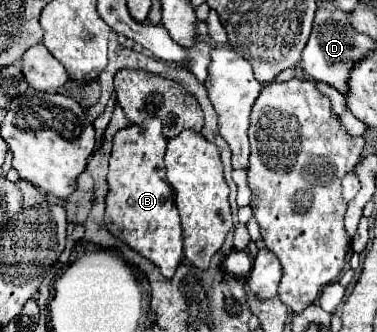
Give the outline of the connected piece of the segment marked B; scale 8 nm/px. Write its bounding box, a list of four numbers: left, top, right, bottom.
[106,118,182,278]

